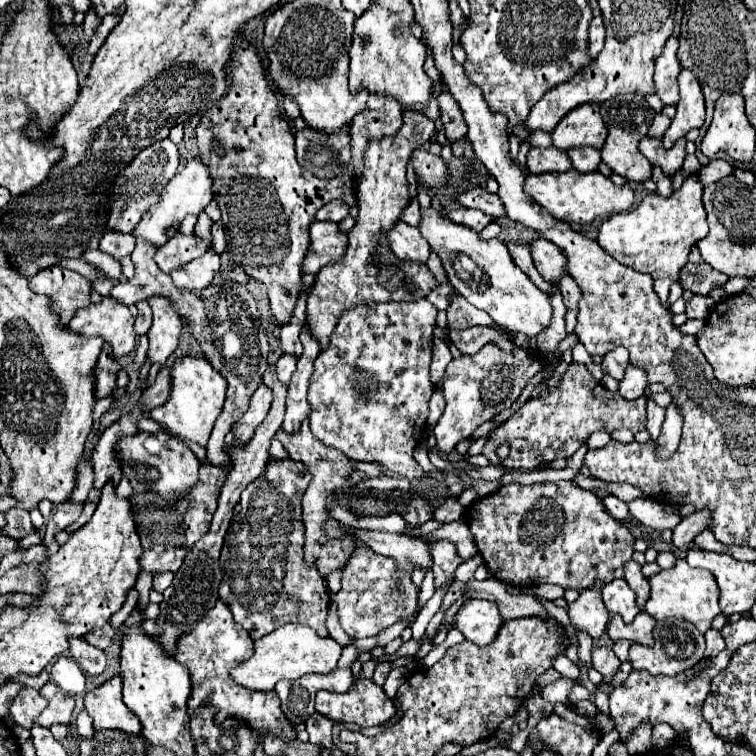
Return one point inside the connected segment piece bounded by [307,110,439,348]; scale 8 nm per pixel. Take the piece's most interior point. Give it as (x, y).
(370, 272)

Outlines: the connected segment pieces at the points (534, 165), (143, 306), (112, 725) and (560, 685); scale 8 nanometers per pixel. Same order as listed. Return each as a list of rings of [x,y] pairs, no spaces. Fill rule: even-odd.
[[[531,148],[527,154],[527,172],[545,174],[545,172],[567,172],[571,160],[559,148]]]
[[[143,300],[143,302],[137,302],[137,318],[135,318],[135,334],[137,336],[143,336],[147,334],[149,326],[151,326],[151,310],[149,310],[149,304]]]
[[[115,676],[85,696],[85,710],[93,718],[95,730],[121,730],[141,734],[137,716],[121,700],[121,678]]]
[[[559,678],[557,682],[553,682],[553,684],[549,684],[549,686],[545,686],[541,690],[541,698],[547,700],[547,702],[551,702],[551,704],[557,704],[557,702],[567,704],[567,694],[569,694],[569,690],[571,690],[573,684],[575,684],[573,680]]]

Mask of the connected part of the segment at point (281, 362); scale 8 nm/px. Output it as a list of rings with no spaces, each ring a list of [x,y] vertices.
[[[281,354],[281,358],[277,360],[277,378],[287,384],[295,372],[295,364],[297,358],[293,358],[293,354]]]

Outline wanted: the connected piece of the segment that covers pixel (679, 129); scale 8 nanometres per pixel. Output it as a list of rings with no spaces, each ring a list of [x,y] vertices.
[[[681,70],[679,90],[681,90],[681,100],[677,104],[677,114],[663,136],[665,148],[671,148],[689,130],[701,128],[705,120],[705,100],[701,94],[701,86],[691,70]]]

